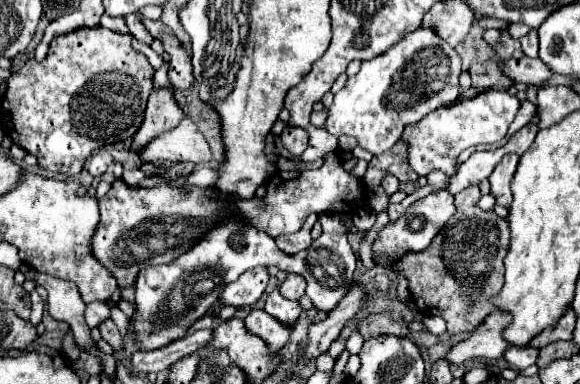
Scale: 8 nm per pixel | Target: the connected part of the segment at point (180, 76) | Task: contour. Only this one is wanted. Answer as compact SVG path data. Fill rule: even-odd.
M140 16L140 20L146 26L146 30L164 44L164 50L170 54L170 70L168 70L168 76L170 76L172 86L178 88L178 90L192 88L192 84L194 84L192 64L190 64L188 54L184 52L182 44L178 42L178 38L160 20L148 20L144 16Z

